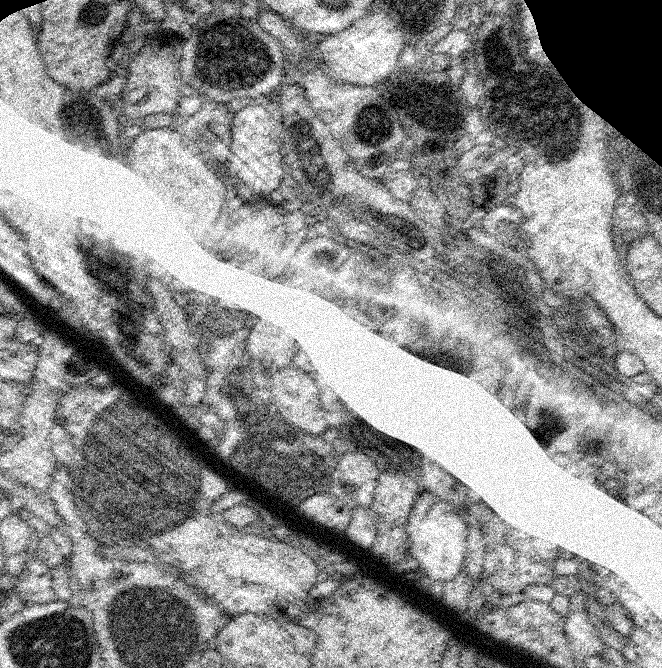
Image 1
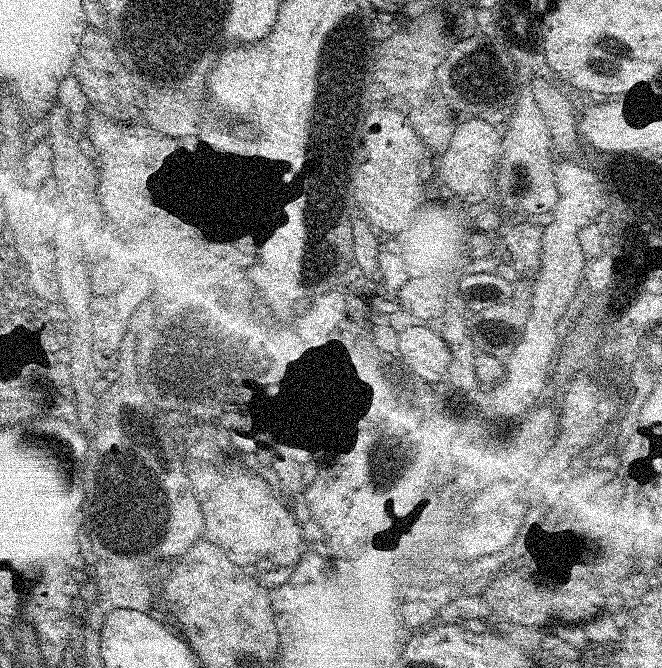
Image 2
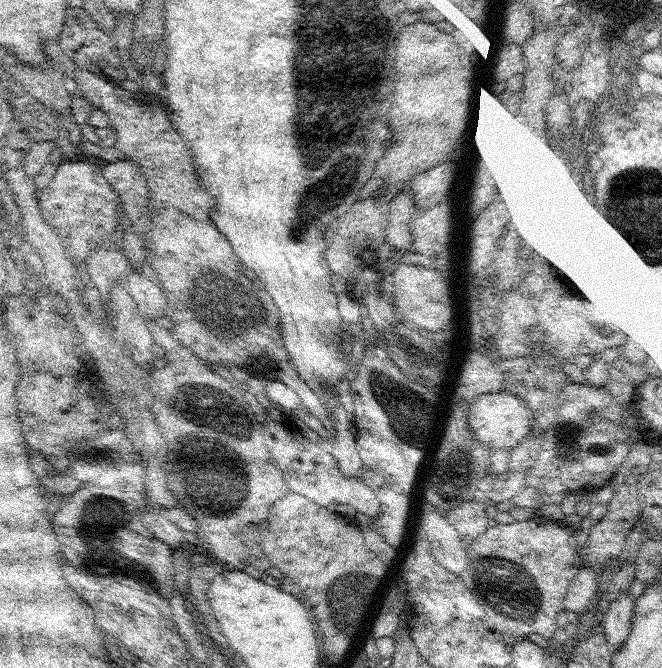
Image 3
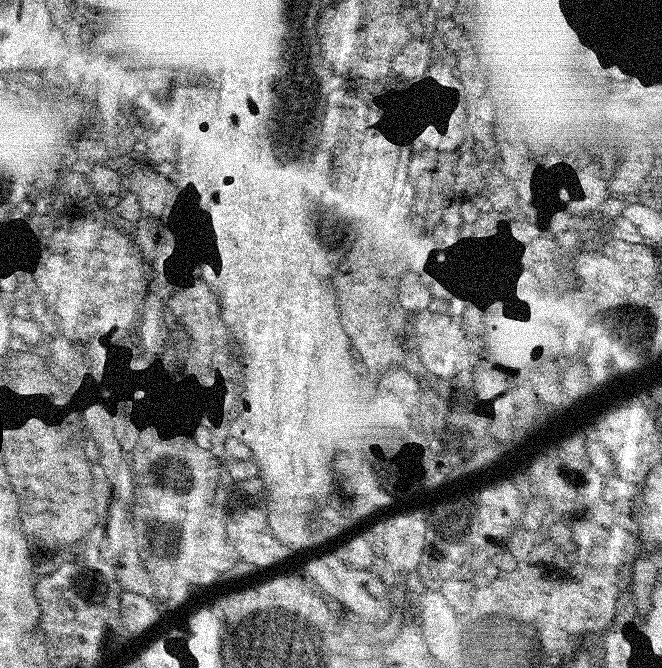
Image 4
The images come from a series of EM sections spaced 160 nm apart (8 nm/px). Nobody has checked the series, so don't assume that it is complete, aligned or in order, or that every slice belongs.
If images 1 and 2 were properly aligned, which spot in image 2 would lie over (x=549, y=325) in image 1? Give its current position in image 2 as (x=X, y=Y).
(x=620, y=476)

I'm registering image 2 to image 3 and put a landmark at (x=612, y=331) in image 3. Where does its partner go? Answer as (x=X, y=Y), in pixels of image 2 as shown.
(x=609, y=440)

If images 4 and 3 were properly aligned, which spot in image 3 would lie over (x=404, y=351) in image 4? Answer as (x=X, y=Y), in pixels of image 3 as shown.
(x=384, y=297)

